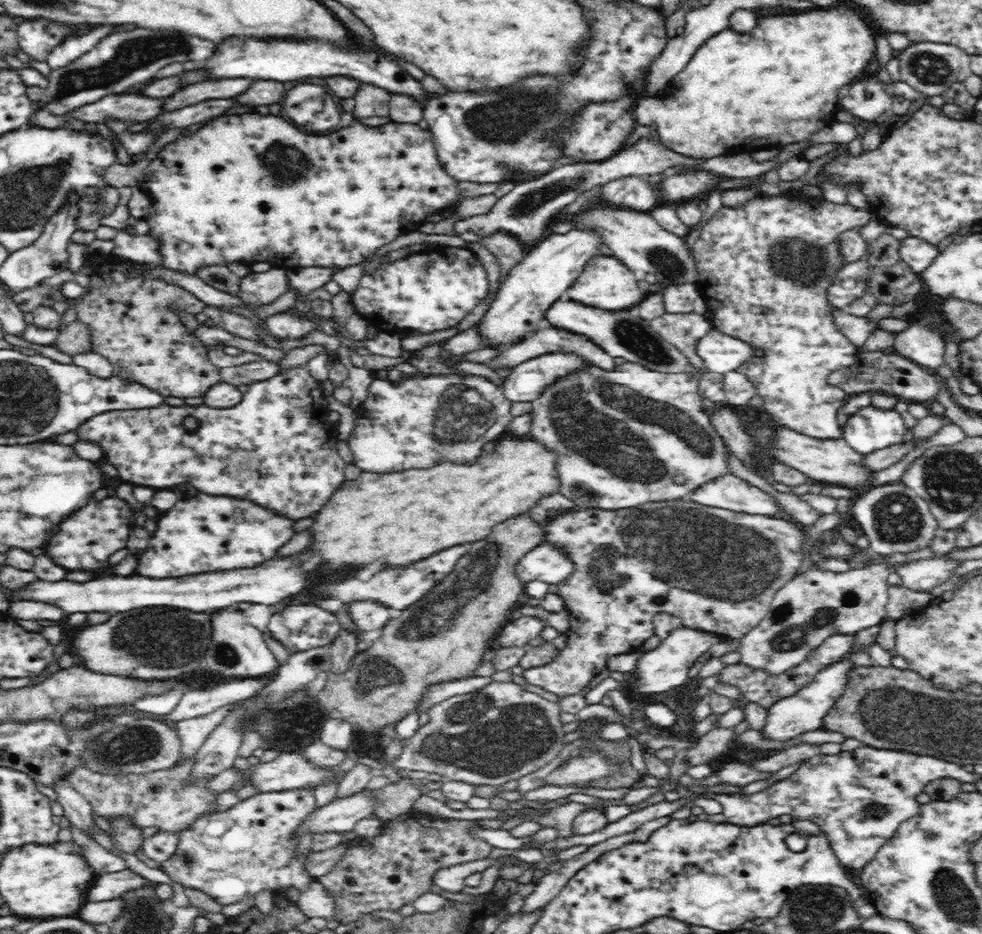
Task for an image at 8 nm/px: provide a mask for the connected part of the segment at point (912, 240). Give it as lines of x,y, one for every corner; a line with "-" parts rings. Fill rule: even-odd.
909,235
907,238
899,240
897,253
912,269
912,272
918,275
932,266
939,251
936,246
932,246
929,242

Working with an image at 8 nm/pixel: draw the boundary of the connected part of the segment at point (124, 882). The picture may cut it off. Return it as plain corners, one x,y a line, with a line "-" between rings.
127,868
104,875
97,874
97,878
94,880
96,888
92,888
92,901
112,900
112,898
118,898
126,892
140,890
149,884
151,884
150,881
144,876

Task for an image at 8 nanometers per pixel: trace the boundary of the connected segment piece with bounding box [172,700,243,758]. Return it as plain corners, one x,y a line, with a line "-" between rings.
243,700
222,706
209,714
196,718
186,718
186,720
172,724
181,740
180,758
194,755
204,740
208,738
208,735
222,722
226,713
242,703

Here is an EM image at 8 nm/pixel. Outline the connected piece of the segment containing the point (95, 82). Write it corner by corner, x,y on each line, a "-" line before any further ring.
136,28
130,32
114,32
101,38
100,42
72,64
53,70
48,86
43,90
36,108
44,108
55,116
62,116
85,104
95,104
111,95
123,95
130,86
144,84
154,79
162,68
187,61
206,60
214,52
214,42
194,34
178,30
150,30

